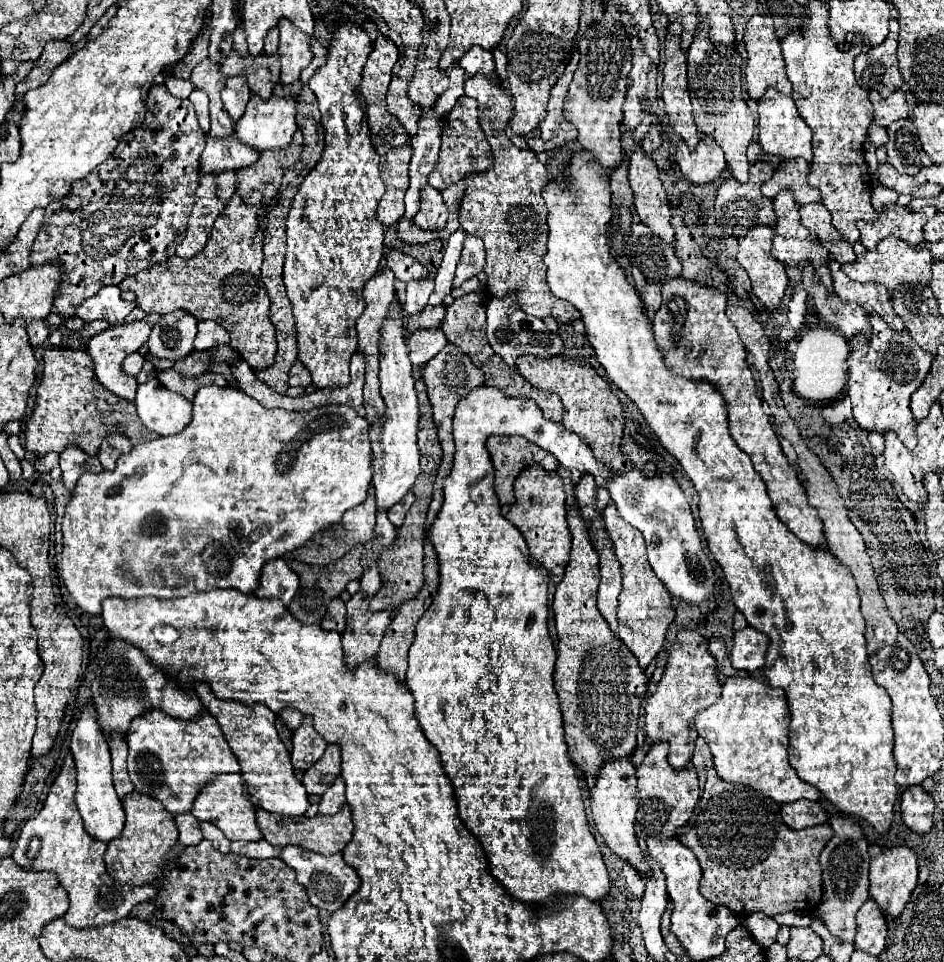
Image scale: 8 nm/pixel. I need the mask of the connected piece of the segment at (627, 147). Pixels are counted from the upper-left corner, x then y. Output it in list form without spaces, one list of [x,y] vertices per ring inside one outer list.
[[[625,127],[623,129],[623,151],[625,155],[629,157],[629,183],[631,183],[631,189],[633,189],[633,195],[635,195],[635,209],[637,209],[637,215],[639,215],[639,221],[643,225],[647,225],[661,241],[665,241],[667,245],[675,245],[675,231],[669,223],[671,219],[671,207],[667,203],[667,193],[663,191],[663,185],[657,177],[657,167],[651,159],[645,157],[643,149],[633,145],[633,137],[629,137],[629,133],[625,133]]]

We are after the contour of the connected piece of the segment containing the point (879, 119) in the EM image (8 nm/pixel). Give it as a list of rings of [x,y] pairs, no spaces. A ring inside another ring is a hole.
[[[901,89],[895,91],[893,95],[889,95],[887,99],[883,99],[877,91],[871,91],[871,103],[875,107],[875,123],[881,127],[889,127],[891,123],[895,123],[899,119],[909,117],[907,99]]]

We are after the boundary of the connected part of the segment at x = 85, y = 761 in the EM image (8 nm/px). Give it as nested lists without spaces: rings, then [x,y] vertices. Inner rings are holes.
[[[91,703],[85,705],[77,727],[71,735],[71,753],[75,759],[77,767],[77,793],[75,793],[75,803],[79,807],[79,813],[85,823],[85,831],[97,839],[97,841],[113,841],[121,837],[123,825],[125,825],[125,809],[121,799],[115,793],[113,779],[111,779],[111,755],[109,755],[109,745],[107,737],[97,725],[97,715],[95,707]]]

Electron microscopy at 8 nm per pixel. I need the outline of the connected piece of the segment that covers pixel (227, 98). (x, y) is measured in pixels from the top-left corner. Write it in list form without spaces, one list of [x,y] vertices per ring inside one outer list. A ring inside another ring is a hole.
[[[245,77],[227,79],[227,85],[221,93],[221,99],[223,99],[223,107],[231,115],[231,119],[239,121],[241,115],[245,113],[247,101],[251,99],[251,91],[249,91],[249,85],[247,85]]]

